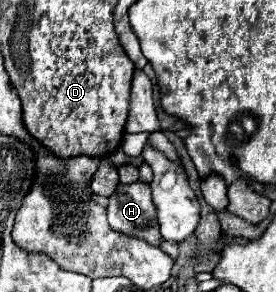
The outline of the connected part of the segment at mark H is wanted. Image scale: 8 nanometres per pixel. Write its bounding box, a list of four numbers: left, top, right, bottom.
[107,182,161,246]

